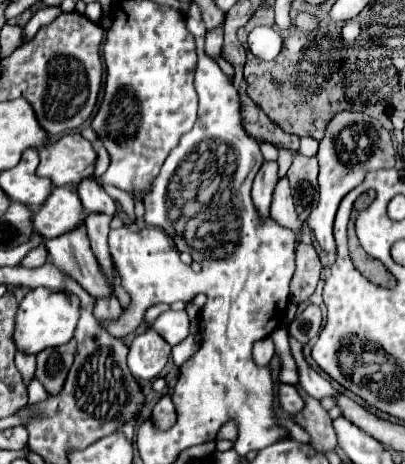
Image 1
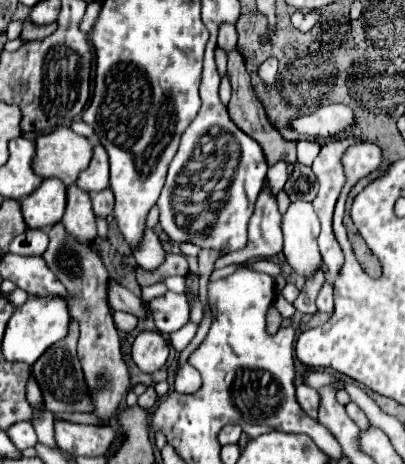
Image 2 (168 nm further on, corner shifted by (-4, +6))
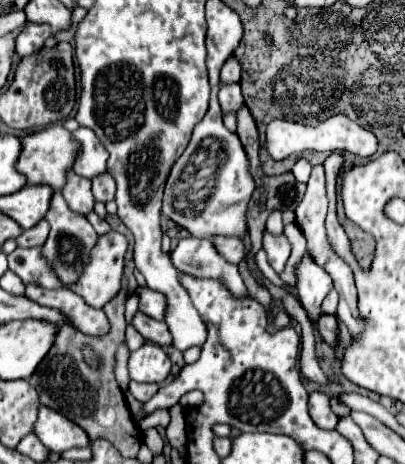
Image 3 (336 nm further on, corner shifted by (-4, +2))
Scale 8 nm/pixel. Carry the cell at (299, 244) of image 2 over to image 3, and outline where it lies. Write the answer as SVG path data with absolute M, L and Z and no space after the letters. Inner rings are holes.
M306 254L304 260L298 264L298 294L300 304L314 326L322 316L320 306L330 290L332 290L332 278Z

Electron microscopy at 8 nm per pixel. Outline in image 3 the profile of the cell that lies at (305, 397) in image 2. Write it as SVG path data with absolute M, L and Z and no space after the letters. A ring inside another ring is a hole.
M312 392L310 394L310 416L314 424L322 430L334 430L338 416L330 410L330 400L322 392Z

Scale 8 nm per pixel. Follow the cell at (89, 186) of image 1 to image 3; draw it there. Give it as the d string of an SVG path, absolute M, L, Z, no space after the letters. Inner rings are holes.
M78 126L76 132L72 132L72 138L80 144L80 152L74 160L74 172L84 178L94 178L104 172L108 152L104 144L96 138L96 134L90 128Z

